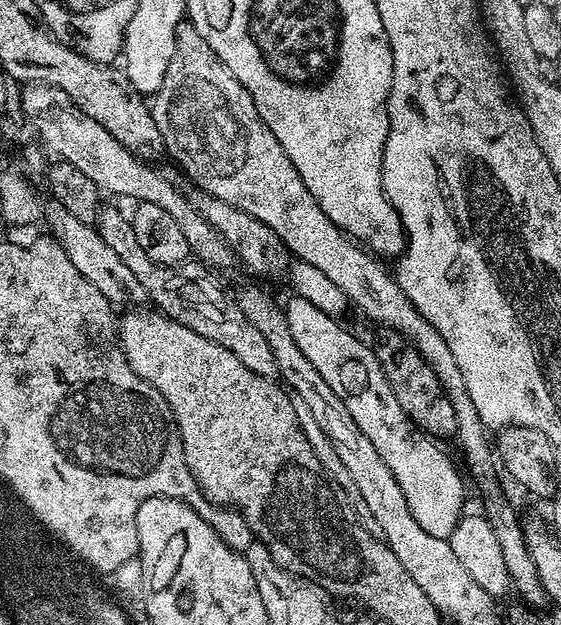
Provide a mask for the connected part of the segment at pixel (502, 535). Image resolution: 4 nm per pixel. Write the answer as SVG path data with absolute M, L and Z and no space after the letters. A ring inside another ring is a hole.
M187 18L180 20L175 30L173 57L170 65L166 66L162 86L151 99L150 110L163 147L196 183L199 191L222 198L222 202L230 202L230 206L266 222L295 259L305 260L314 266L314 270L322 270L322 274L326 274L326 278L330 278L330 282L348 296L354 308L365 312L376 326L397 328L415 346L418 354L426 358L454 406L454 436L460 439L460 448L468 463L467 475L472 475L480 483L480 492L484 495L482 512L502 548L511 587L520 595L517 597L529 606L545 603L538 569L534 566L534 558L530 558L530 550L526 548L521 517L516 517L511 502L504 497L496 481L498 464L494 459L489 429L480 421L478 410L474 410L470 394L466 394L462 370L458 370L458 361L450 346L446 346L446 338L442 338L442 334L438 334L438 330L434 330L434 326L418 314L410 298L406 298L398 286L395 275L389 269L387 272L371 251L365 250L347 232L336 228L330 218L326 218L314 194L306 190L302 174L294 170L294 162L290 162L278 138L263 122L249 91L226 69L218 54L206 46L206 38Z

